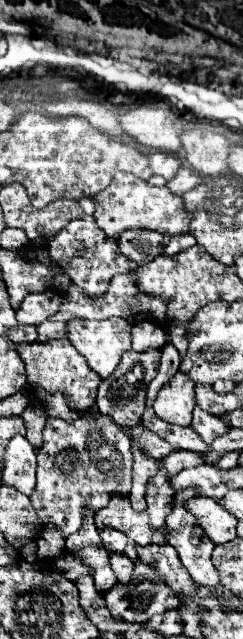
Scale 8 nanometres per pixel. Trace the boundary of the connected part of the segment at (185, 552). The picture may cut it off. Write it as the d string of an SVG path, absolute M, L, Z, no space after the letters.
M187 488L187 492L175 492L173 500L171 500L171 512L165 520L165 528L167 532L167 540L169 544L179 552L179 558L183 562L183 566L189 570L191 578L197 584L205 584L205 586L217 586L219 584L219 572L215 570L215 566L211 564L211 550L215 548L215 544L211 540L207 540L207 534L203 532L203 528L199 528L199 524L195 524L195 516L191 516L185 508L187 500L197 498L199 492L191 492L191 488Z

